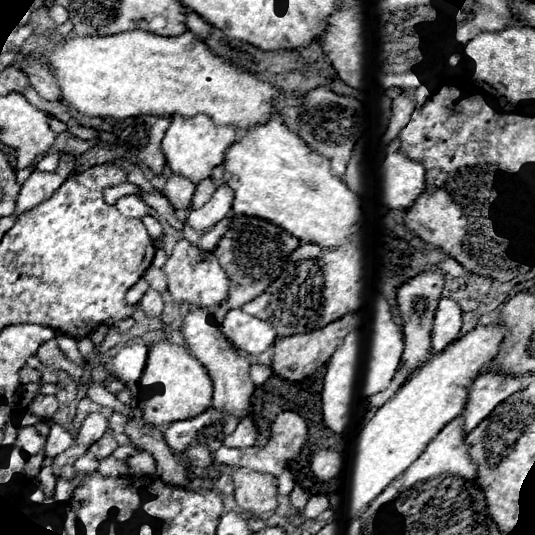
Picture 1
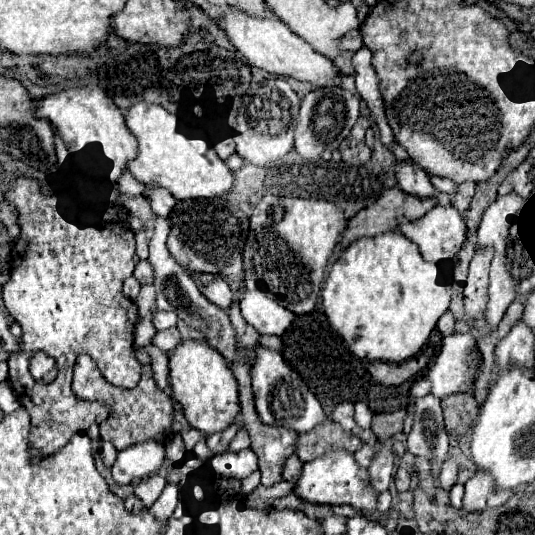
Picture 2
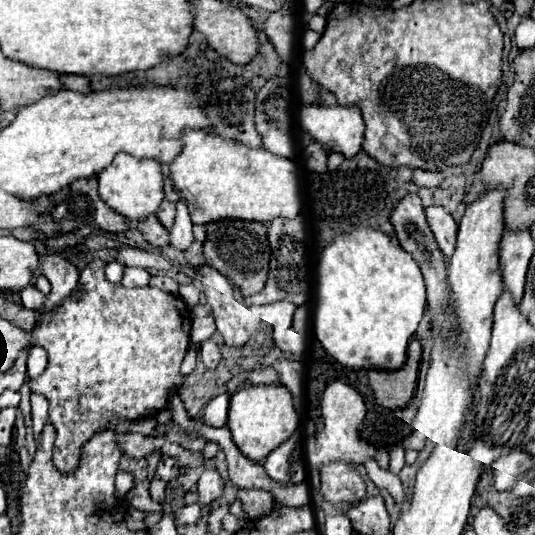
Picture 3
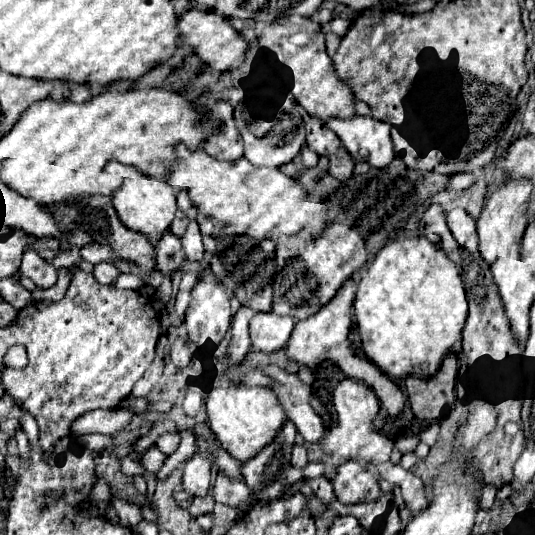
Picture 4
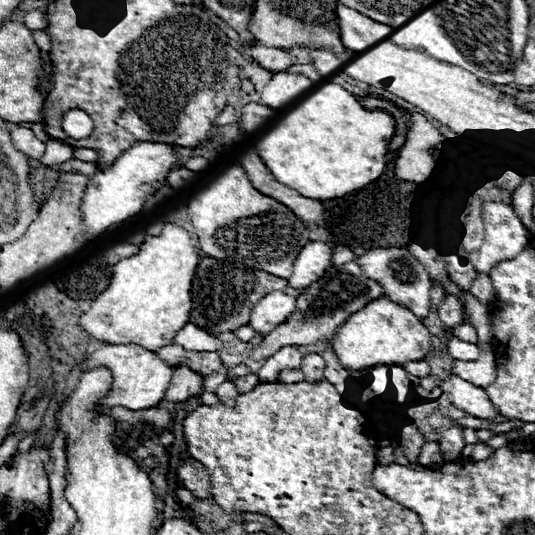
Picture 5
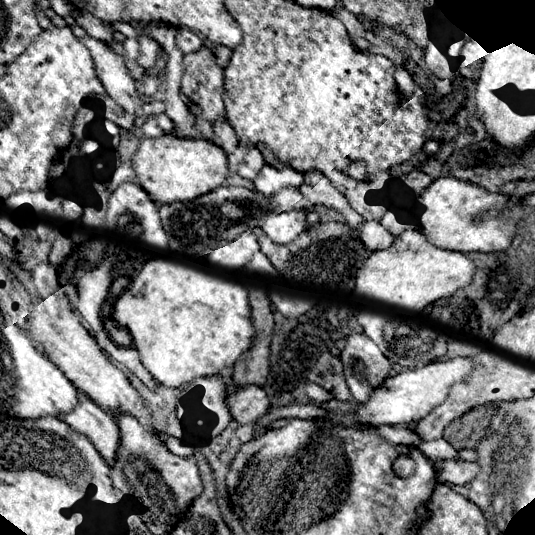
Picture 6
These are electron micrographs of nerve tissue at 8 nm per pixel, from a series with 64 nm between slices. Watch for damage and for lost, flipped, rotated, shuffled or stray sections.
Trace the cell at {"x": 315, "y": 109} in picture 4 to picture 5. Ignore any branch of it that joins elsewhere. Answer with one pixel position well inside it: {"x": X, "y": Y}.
{"x": 49, "y": 246}

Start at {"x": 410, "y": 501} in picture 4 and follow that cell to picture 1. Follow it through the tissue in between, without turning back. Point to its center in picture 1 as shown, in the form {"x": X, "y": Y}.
{"x": 286, "y": 482}

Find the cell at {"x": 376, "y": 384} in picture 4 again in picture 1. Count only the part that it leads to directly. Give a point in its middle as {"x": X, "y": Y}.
{"x": 296, "y": 358}

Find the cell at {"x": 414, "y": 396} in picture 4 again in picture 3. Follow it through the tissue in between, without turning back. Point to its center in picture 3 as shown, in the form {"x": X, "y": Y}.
{"x": 391, "y": 389}

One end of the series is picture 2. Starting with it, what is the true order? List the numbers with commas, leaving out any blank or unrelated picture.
2, 6, 5, 1, 3, 4

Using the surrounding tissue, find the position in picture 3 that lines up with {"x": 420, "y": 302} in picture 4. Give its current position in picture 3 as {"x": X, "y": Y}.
{"x": 378, "y": 293}

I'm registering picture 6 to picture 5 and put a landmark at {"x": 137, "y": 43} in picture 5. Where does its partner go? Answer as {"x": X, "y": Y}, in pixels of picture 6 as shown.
{"x": 314, "y": 521}

